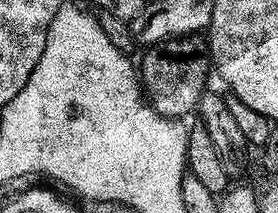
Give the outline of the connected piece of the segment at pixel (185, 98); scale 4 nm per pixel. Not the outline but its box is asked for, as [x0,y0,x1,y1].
[138,34,210,119]

